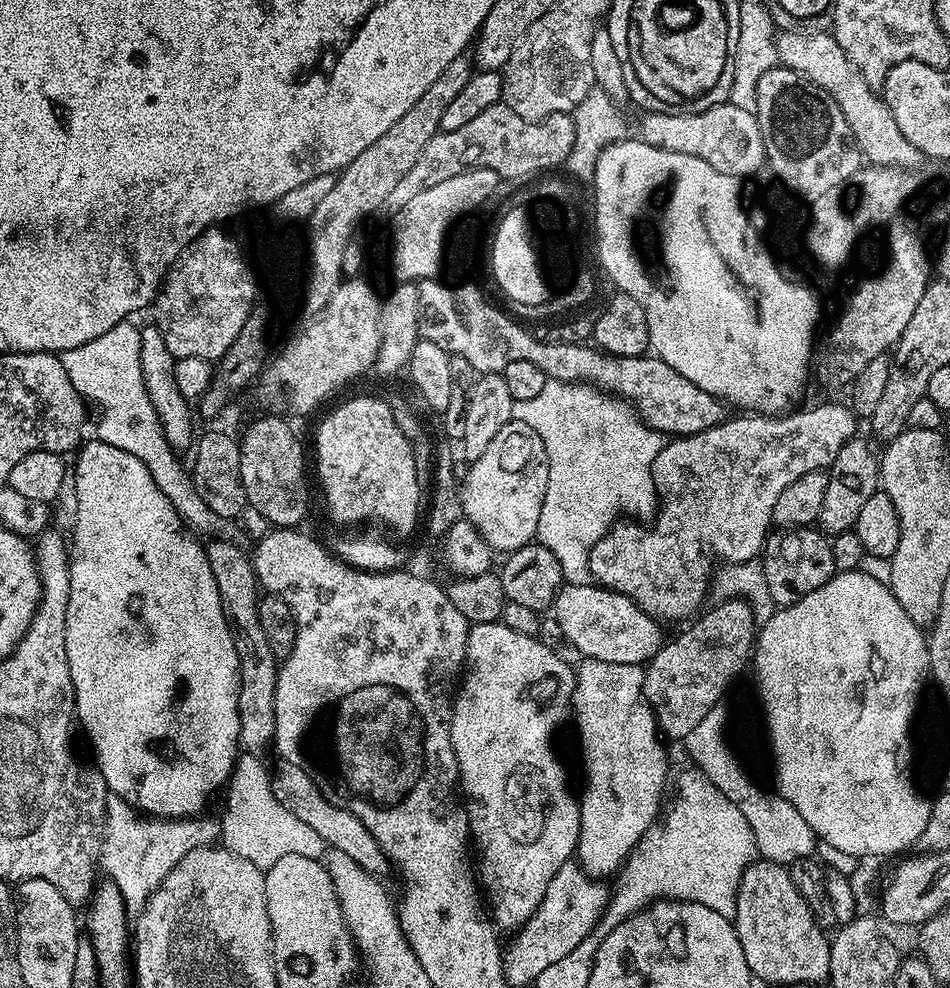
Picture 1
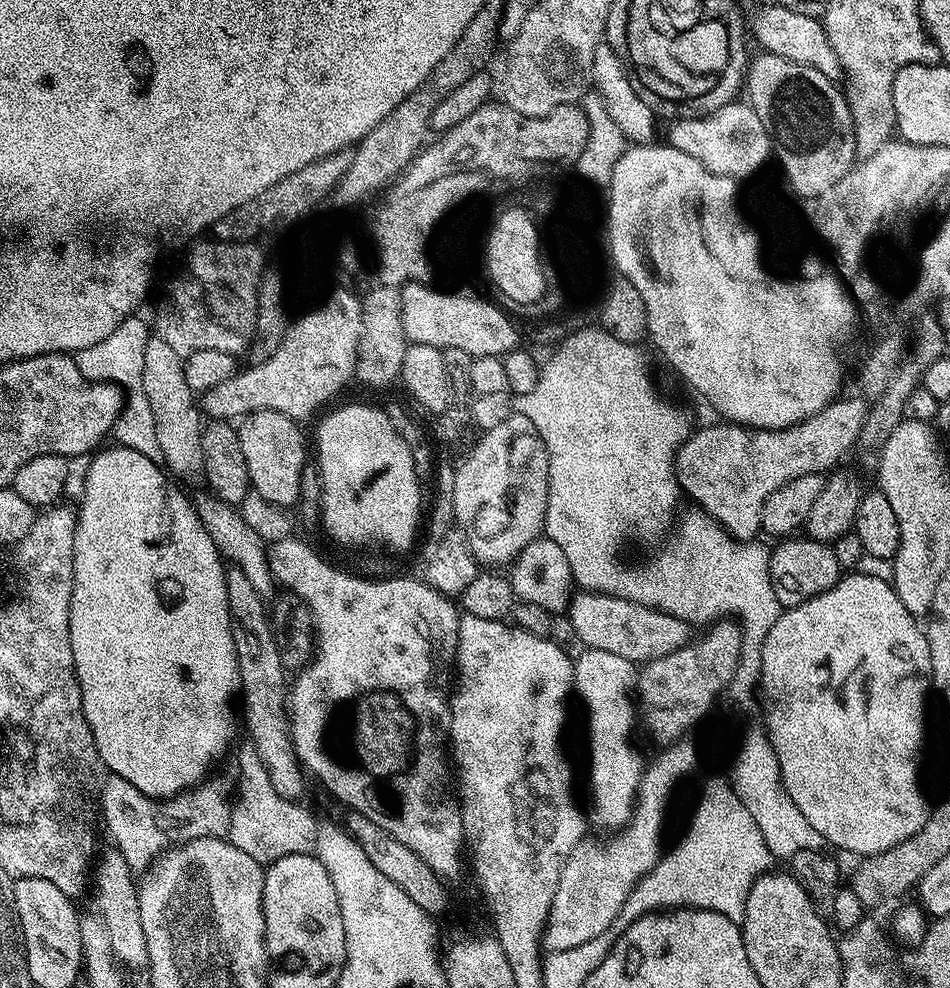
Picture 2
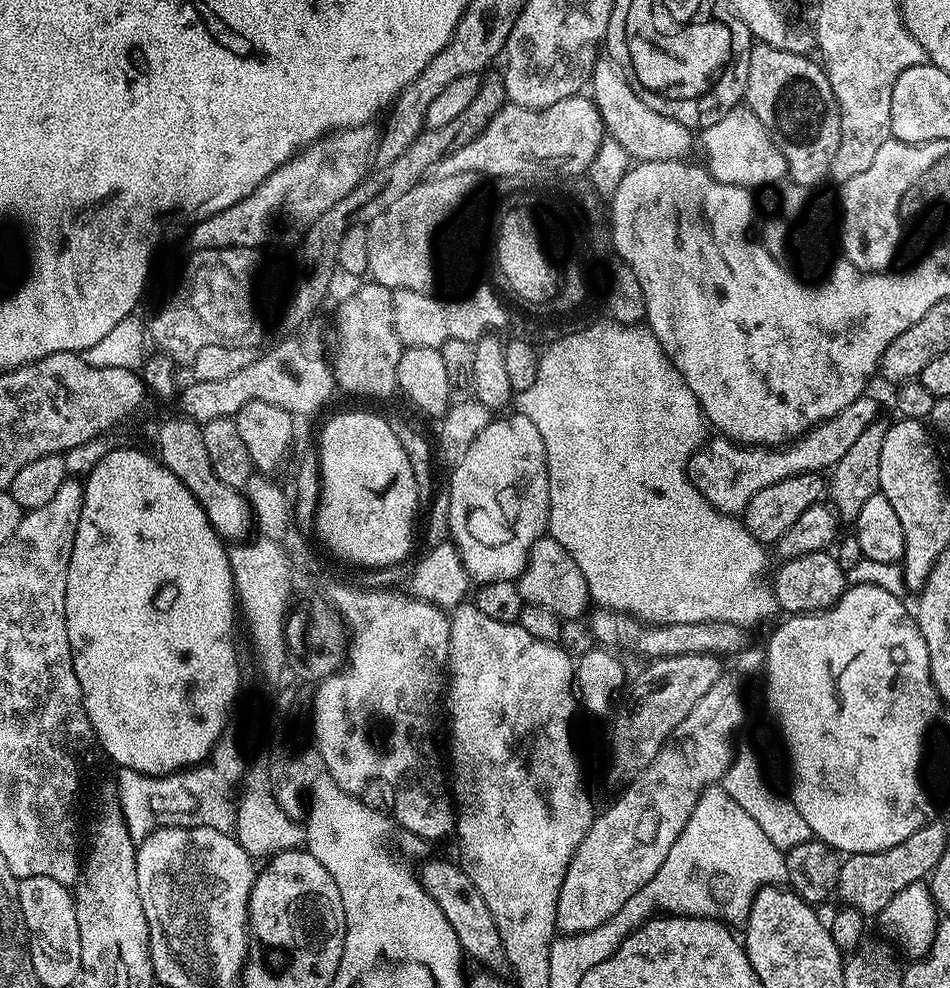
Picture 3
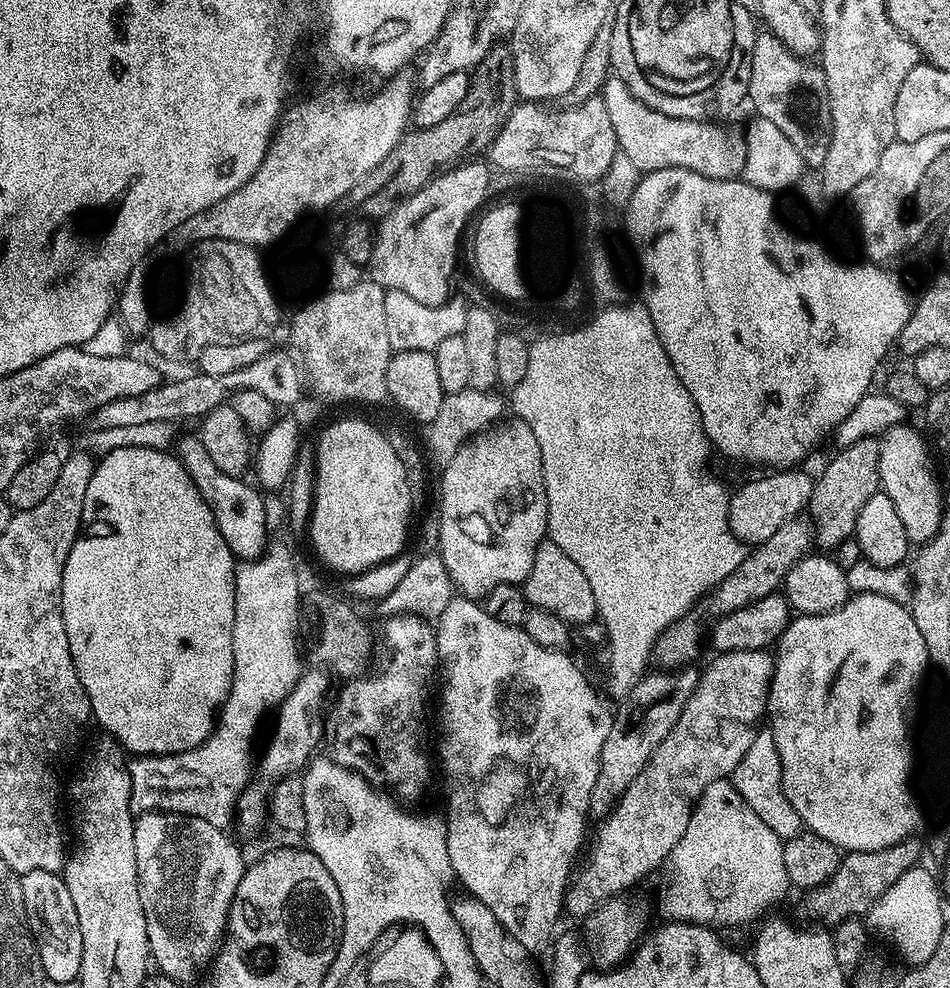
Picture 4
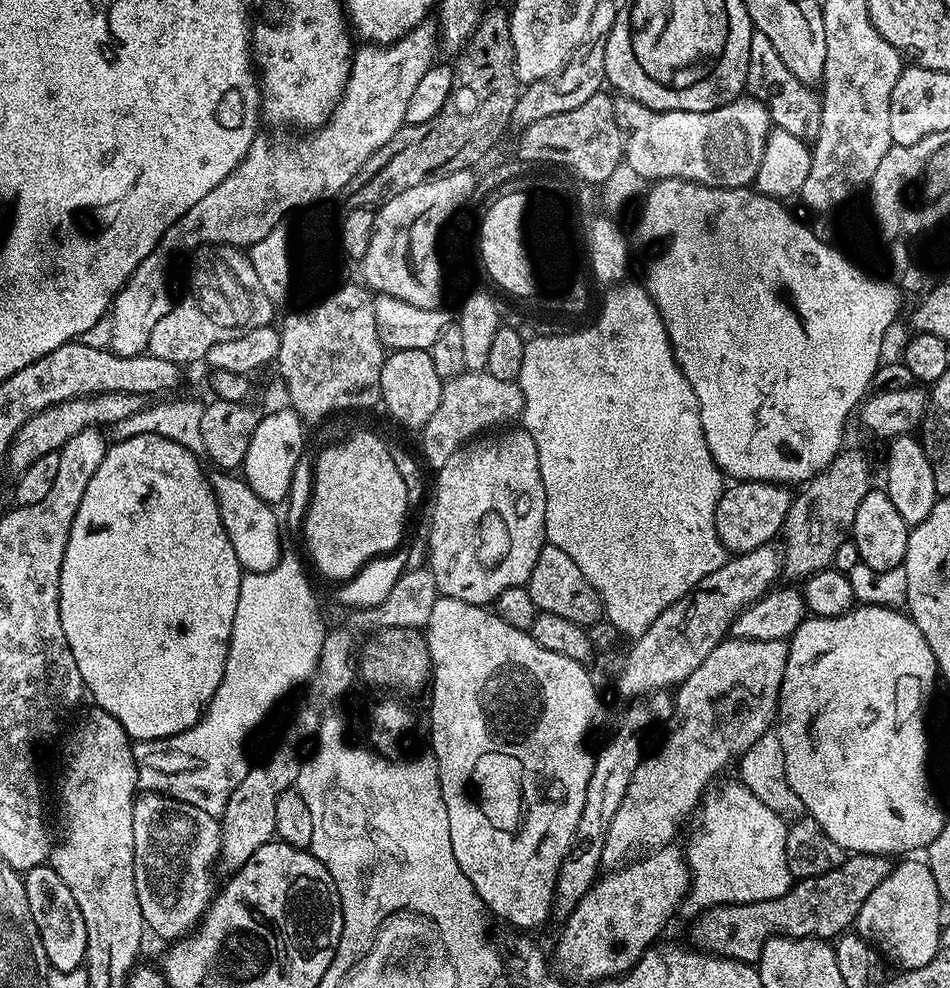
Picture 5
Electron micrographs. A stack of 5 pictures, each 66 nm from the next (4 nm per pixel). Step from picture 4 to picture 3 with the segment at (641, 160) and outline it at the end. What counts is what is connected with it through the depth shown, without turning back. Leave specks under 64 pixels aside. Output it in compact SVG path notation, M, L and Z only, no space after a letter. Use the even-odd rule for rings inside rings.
M597 59L596 65L592 67L590 99L596 104L605 133L617 140L633 161L678 160L687 157L687 152L694 148L694 136L689 128L682 126L682 122L674 122L674 118L666 118L650 110L650 106L646 106L642 98L638 98L638 94L630 90L619 66L612 60Z

